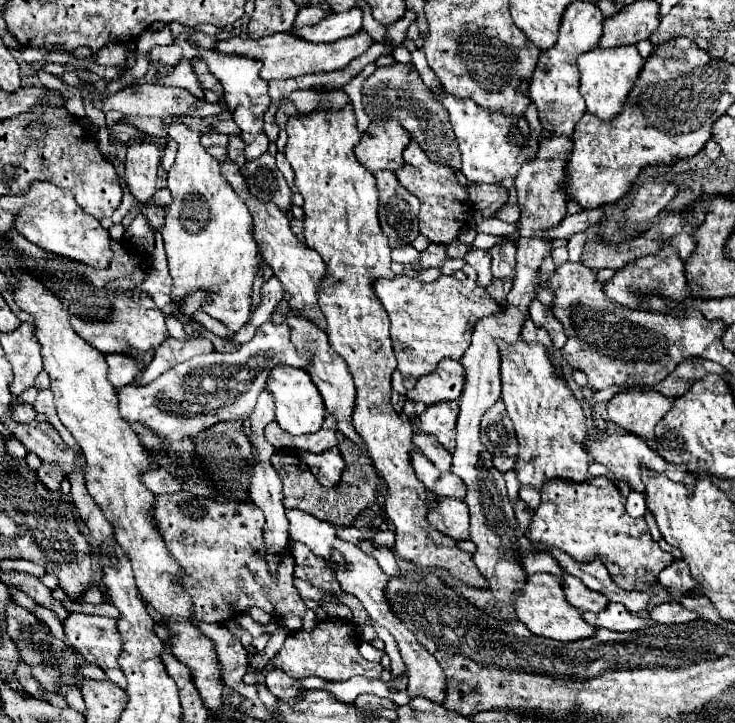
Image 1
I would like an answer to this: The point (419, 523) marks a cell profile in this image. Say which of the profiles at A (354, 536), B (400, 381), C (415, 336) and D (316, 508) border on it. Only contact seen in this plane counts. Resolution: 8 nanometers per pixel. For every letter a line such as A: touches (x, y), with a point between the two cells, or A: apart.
A: apart
B: touches (391, 379)
C: touches (387, 314)
D: touches (385, 485)

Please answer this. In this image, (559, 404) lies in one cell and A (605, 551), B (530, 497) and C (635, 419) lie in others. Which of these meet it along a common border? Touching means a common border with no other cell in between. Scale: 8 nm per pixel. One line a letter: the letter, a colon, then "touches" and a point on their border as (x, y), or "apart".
A: touches (564, 479)
B: touches (531, 486)
C: apart

